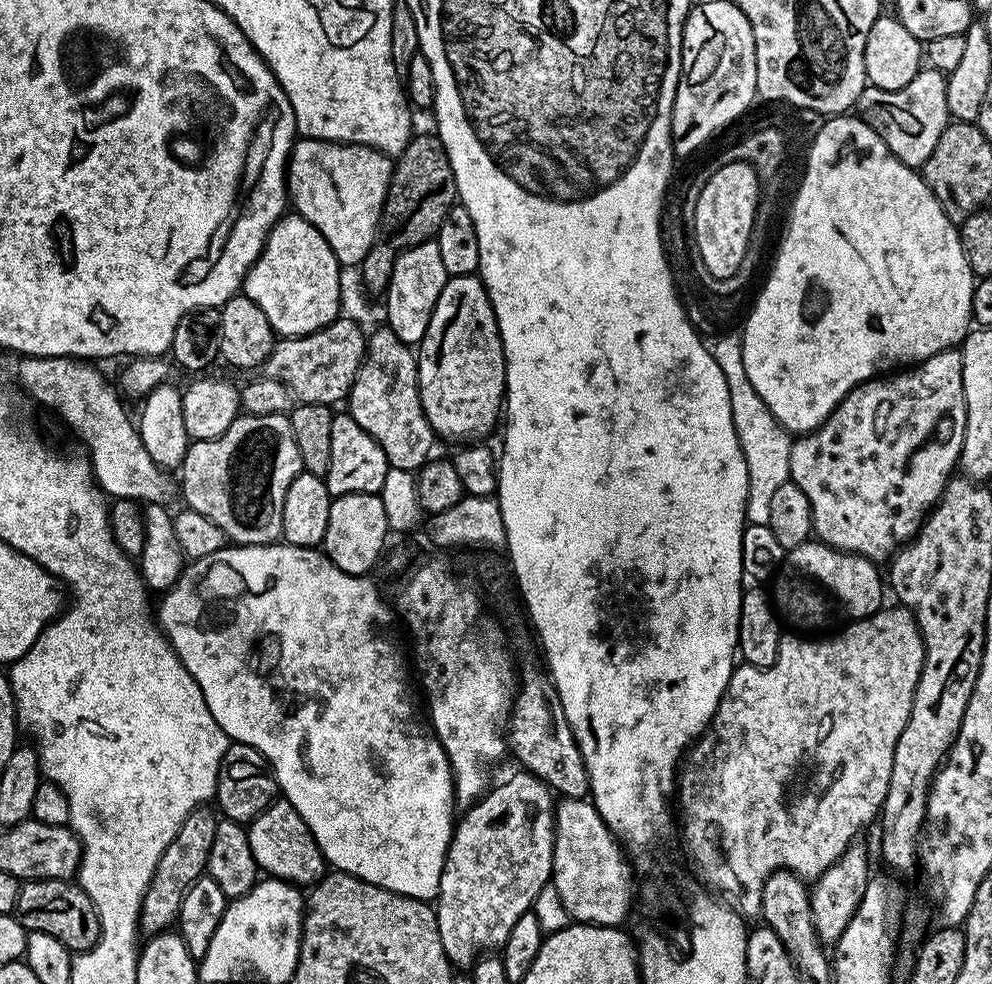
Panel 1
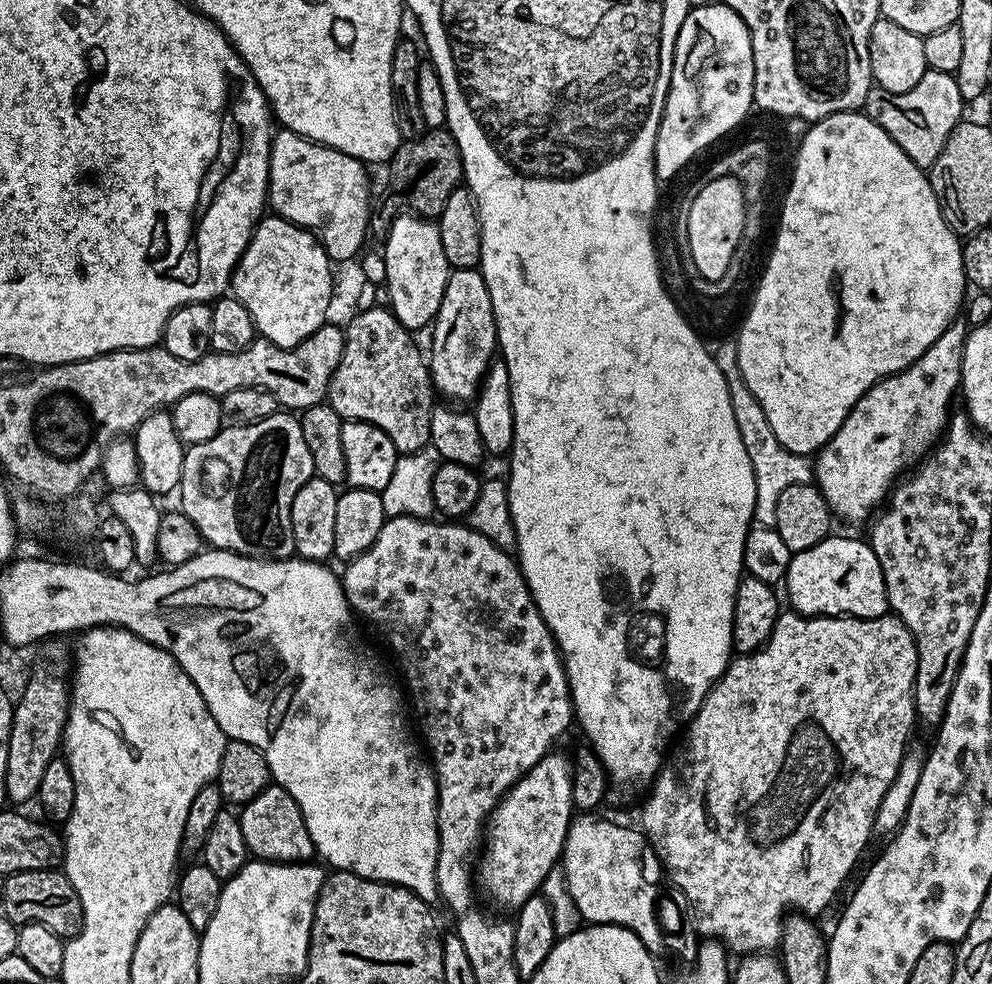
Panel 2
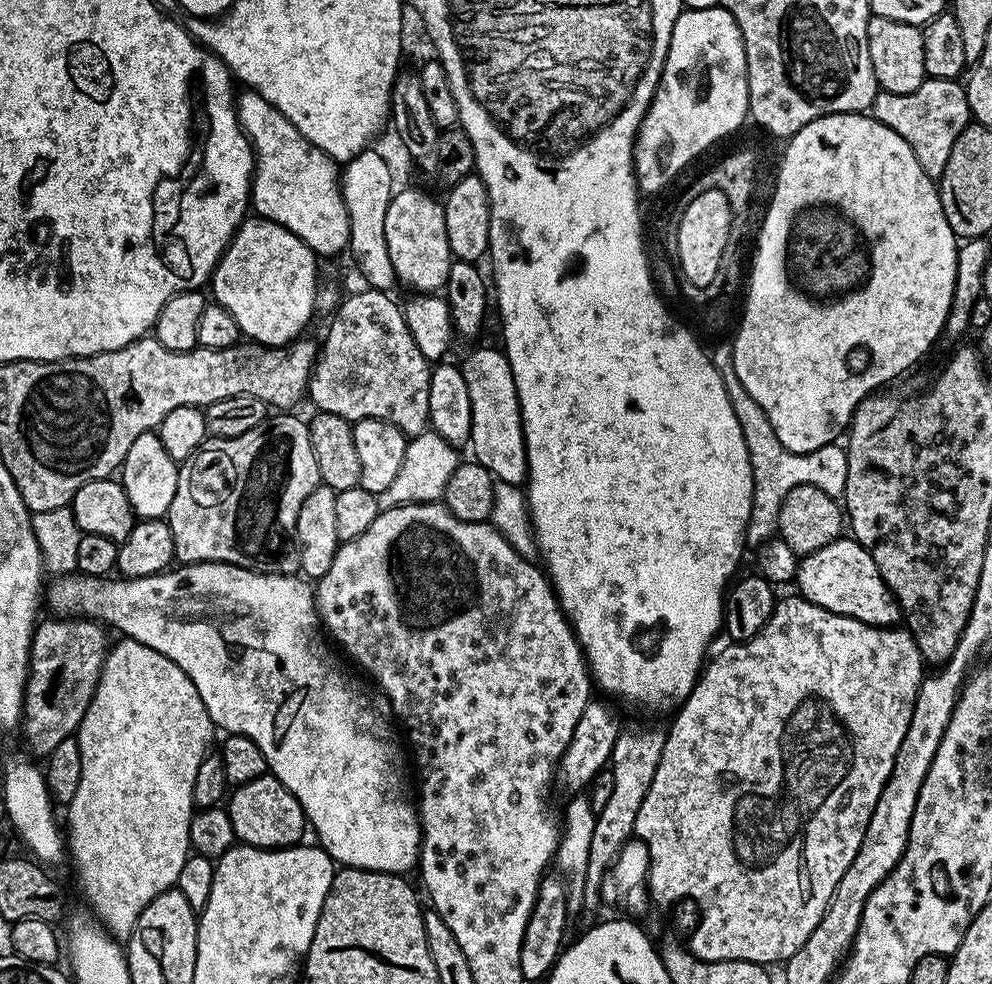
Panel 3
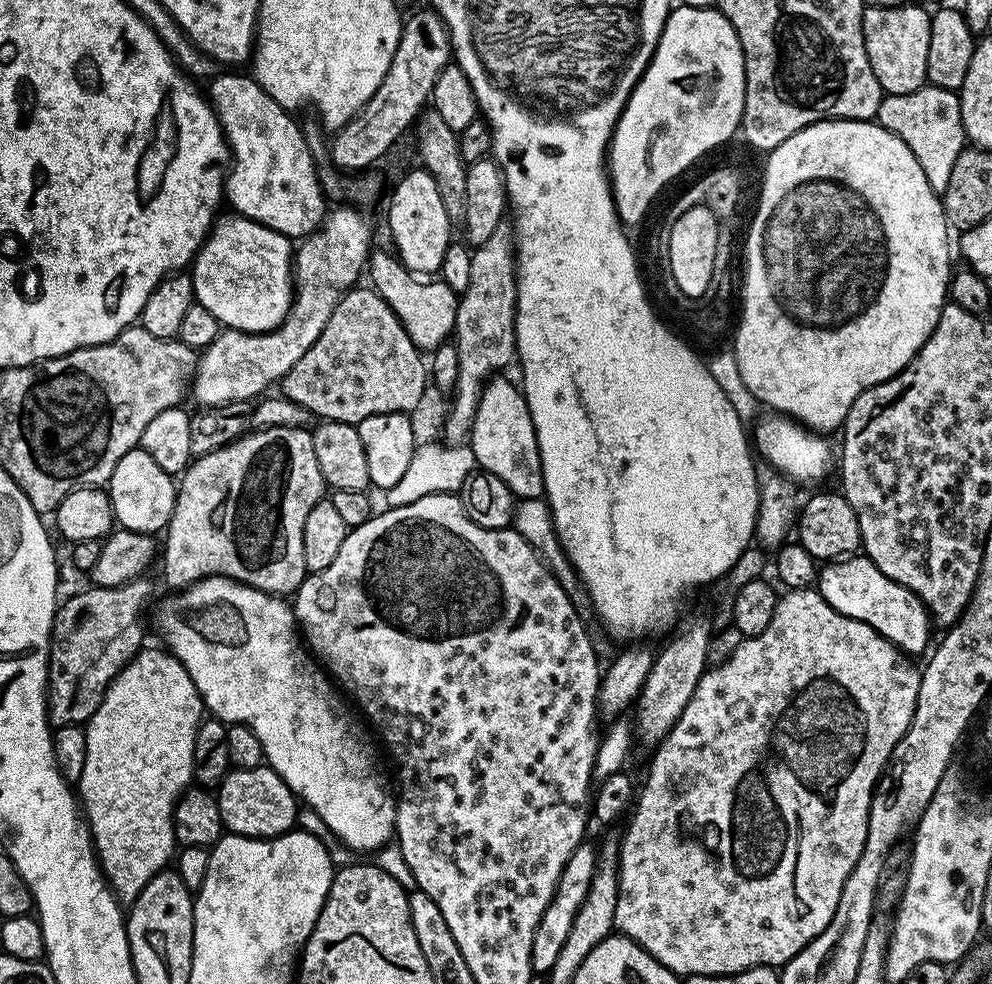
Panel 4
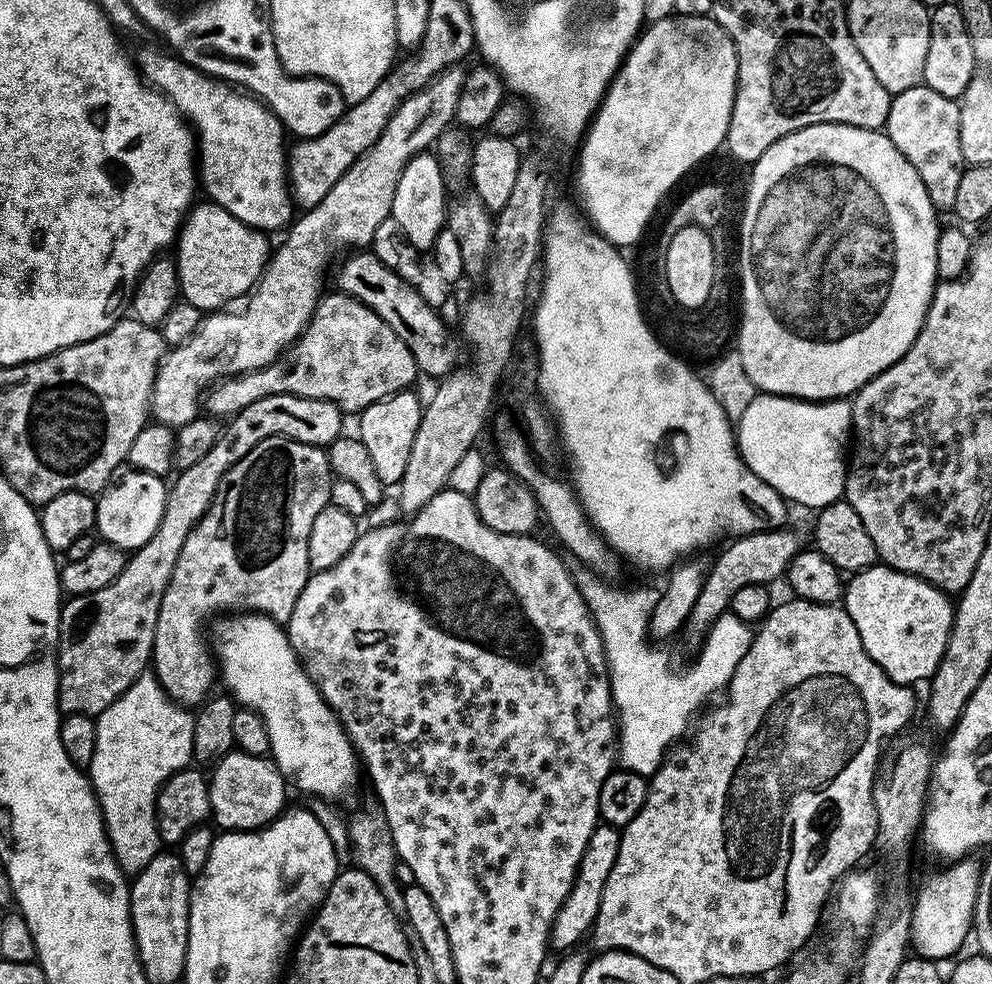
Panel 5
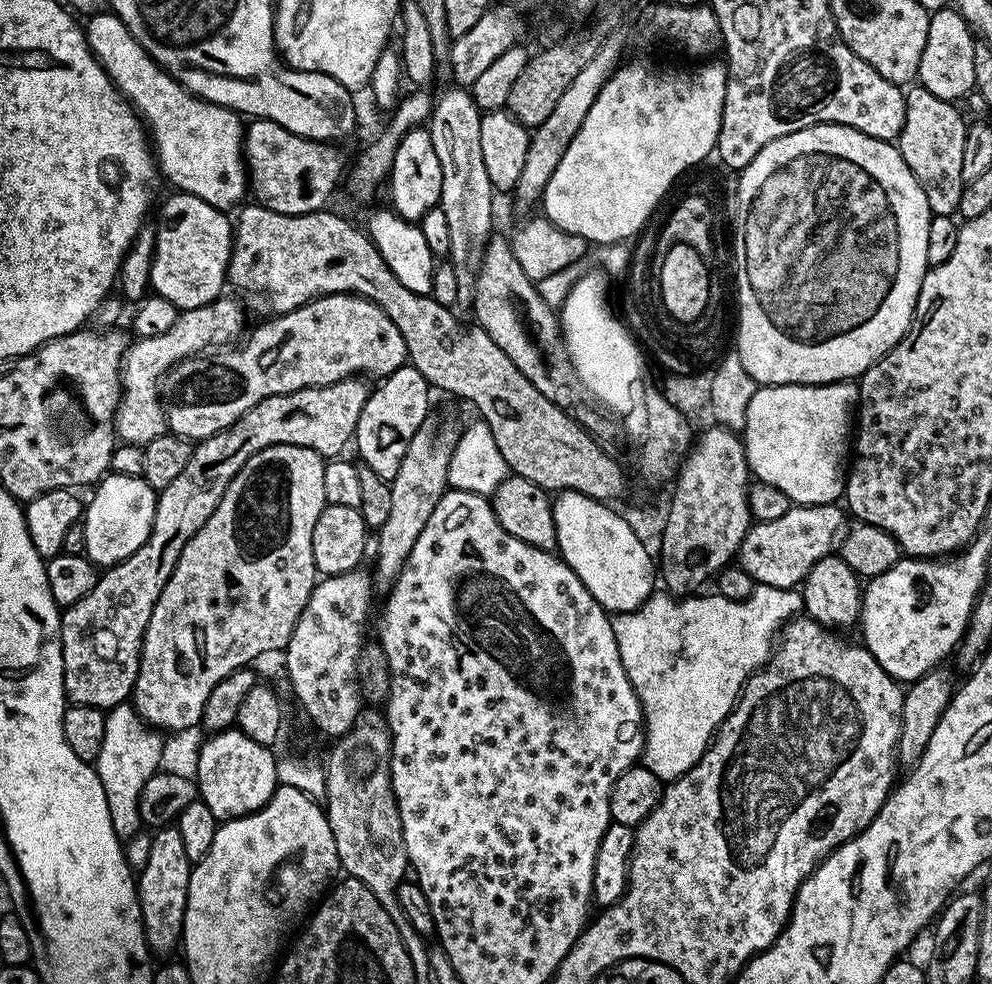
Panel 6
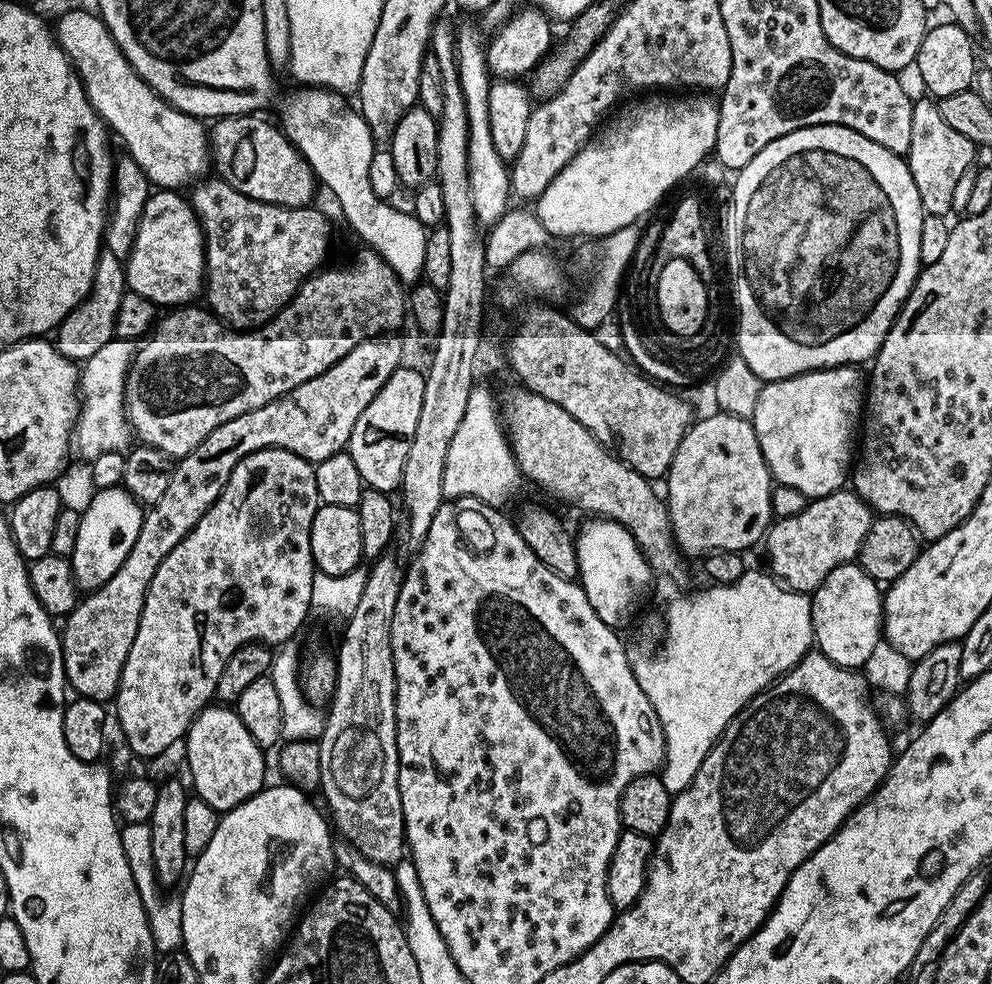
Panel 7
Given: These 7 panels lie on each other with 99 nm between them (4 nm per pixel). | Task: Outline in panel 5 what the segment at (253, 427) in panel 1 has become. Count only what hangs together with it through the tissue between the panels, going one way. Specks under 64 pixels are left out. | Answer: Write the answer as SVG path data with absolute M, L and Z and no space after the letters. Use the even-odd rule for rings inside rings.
M271 436L262 442L258 442L258 446L254 446L254 450L250 450L250 454L246 454L246 458L242 458L234 466L230 466L230 470L226 470L226 474L220 480L220 485L214 494L212 504L206 510L204 517L200 519L200 523L194 526L194 530L190 530L190 534L186 538L186 546L182 546L182 554L178 554L174 574L166 586L162 606L158 610L158 626L154 630L154 646L152 647L150 668L171 700L185 706L196 706L213 691L213 689L211 690L212 679L214 681L217 679L218 668L214 663L209 641L206 639L206 624L204 628L203 620L207 616L213 615L212 617L215 617L217 614L228 614L235 610L240 614L258 612L260 615L268 616L277 622L287 622L290 614L294 614L294 602L298 602L298 594L302 594L310 575L308 567L310 526L314 526L314 518L318 518L318 514L322 514L322 510L329 507L332 499L333 479L332 467L328 464L328 454L324 448L316 448L313 444L303 444L297 440L292 440L288 436Z

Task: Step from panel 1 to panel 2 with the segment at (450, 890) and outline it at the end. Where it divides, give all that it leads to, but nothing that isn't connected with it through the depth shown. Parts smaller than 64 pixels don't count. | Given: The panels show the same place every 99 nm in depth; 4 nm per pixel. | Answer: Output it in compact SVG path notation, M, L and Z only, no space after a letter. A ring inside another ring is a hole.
M559 750L543 756L519 782L505 792L482 837L482 851L474 880L500 908L518 910L541 891L546 874L564 854L568 825L572 823L572 773L574 764Z

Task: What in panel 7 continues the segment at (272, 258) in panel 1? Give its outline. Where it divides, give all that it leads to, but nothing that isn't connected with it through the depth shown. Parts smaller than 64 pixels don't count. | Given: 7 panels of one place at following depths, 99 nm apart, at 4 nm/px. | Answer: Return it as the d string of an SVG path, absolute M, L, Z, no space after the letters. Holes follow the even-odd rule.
M156 190L149 195L146 206L142 210L142 218L138 222L138 232L126 261L128 288L142 294L142 298L150 298L153 304L163 306L188 306L197 295L201 295L206 283L204 270L204 231L200 228L200 219L196 217L191 203L180 197L176 190Z

